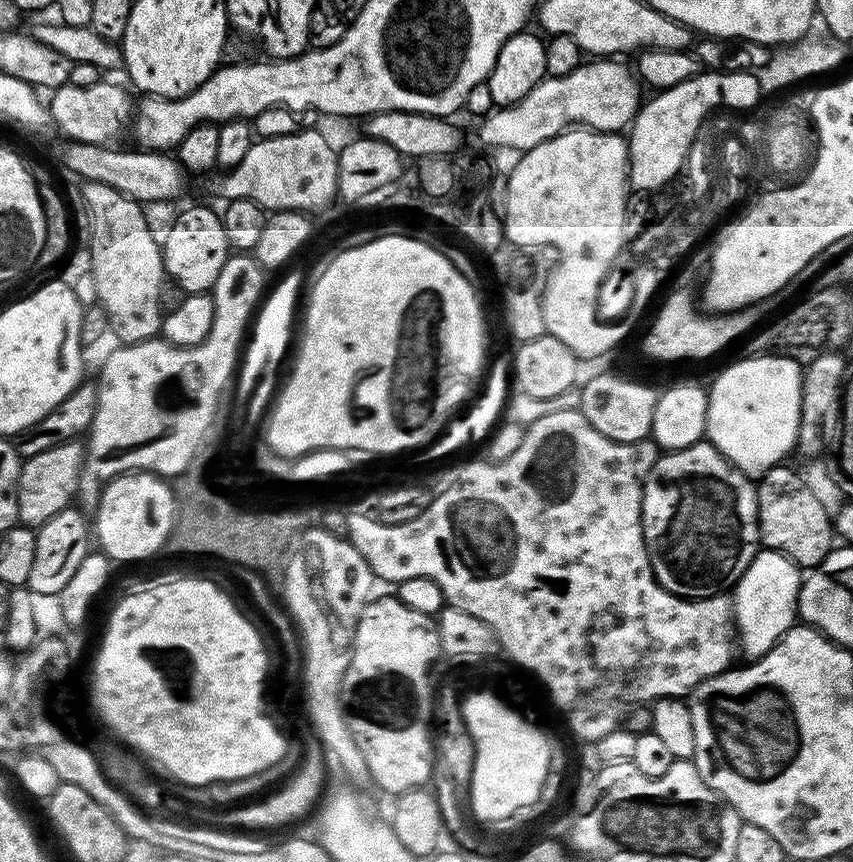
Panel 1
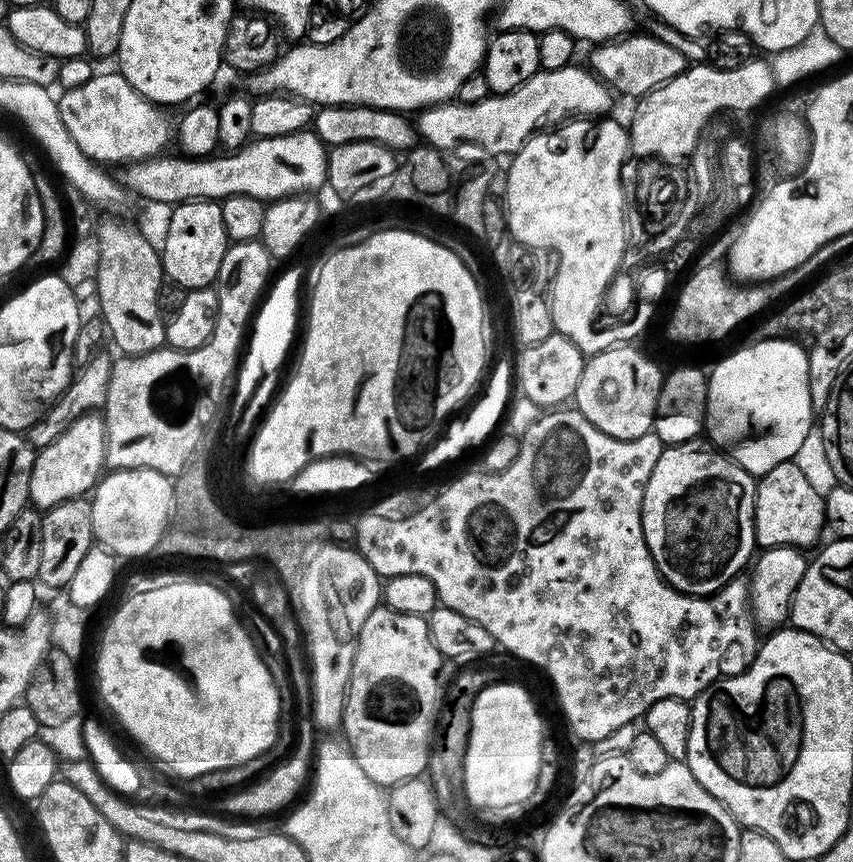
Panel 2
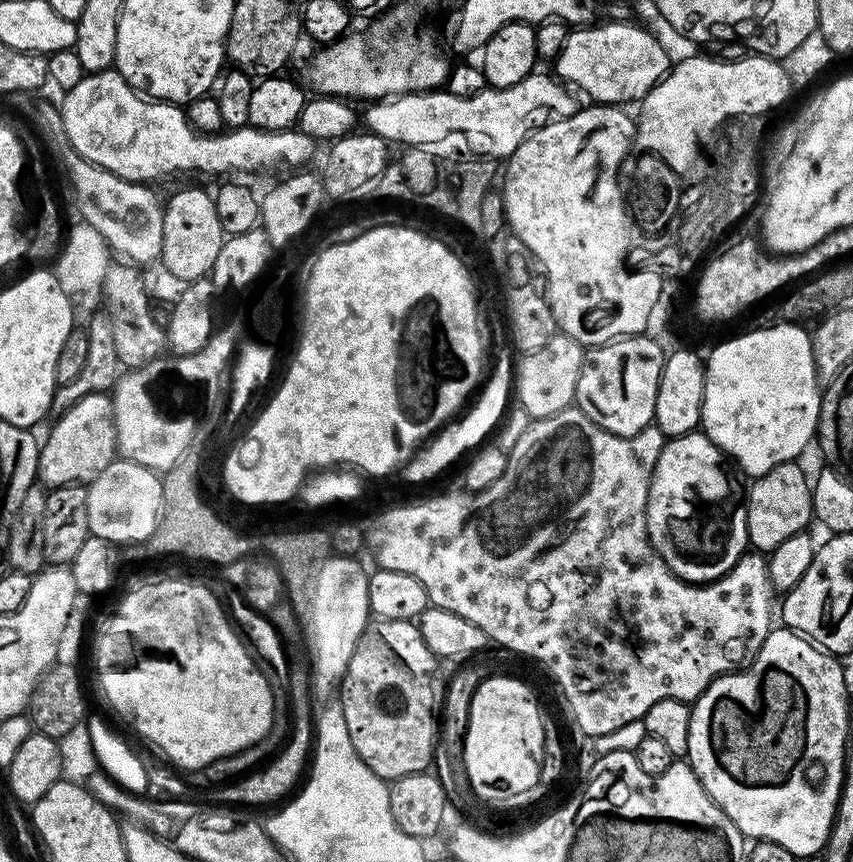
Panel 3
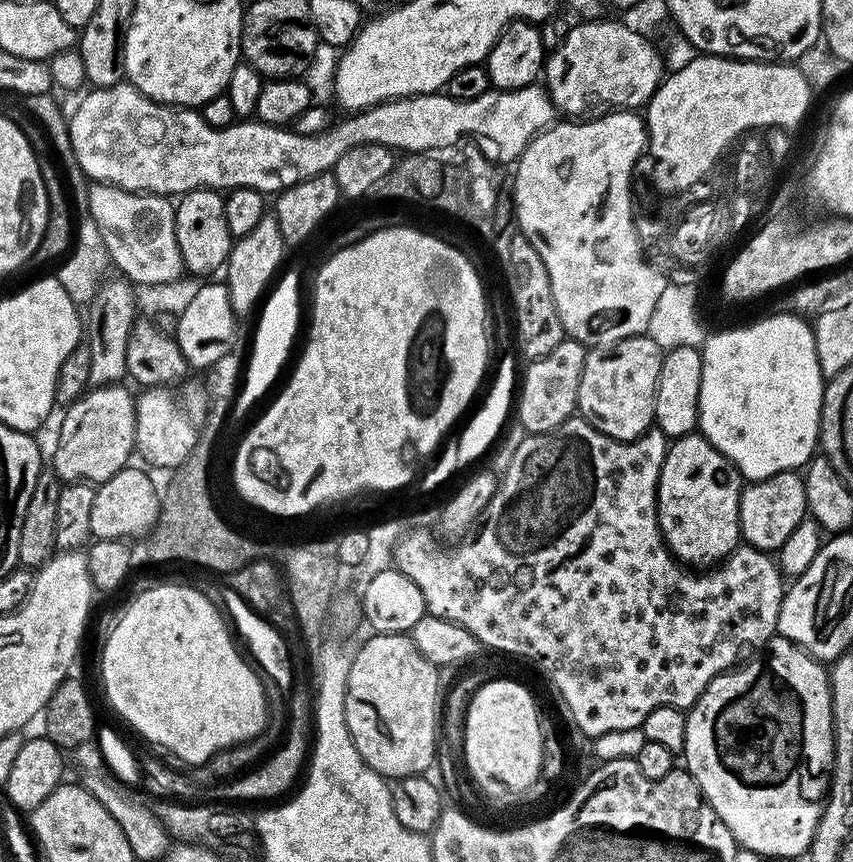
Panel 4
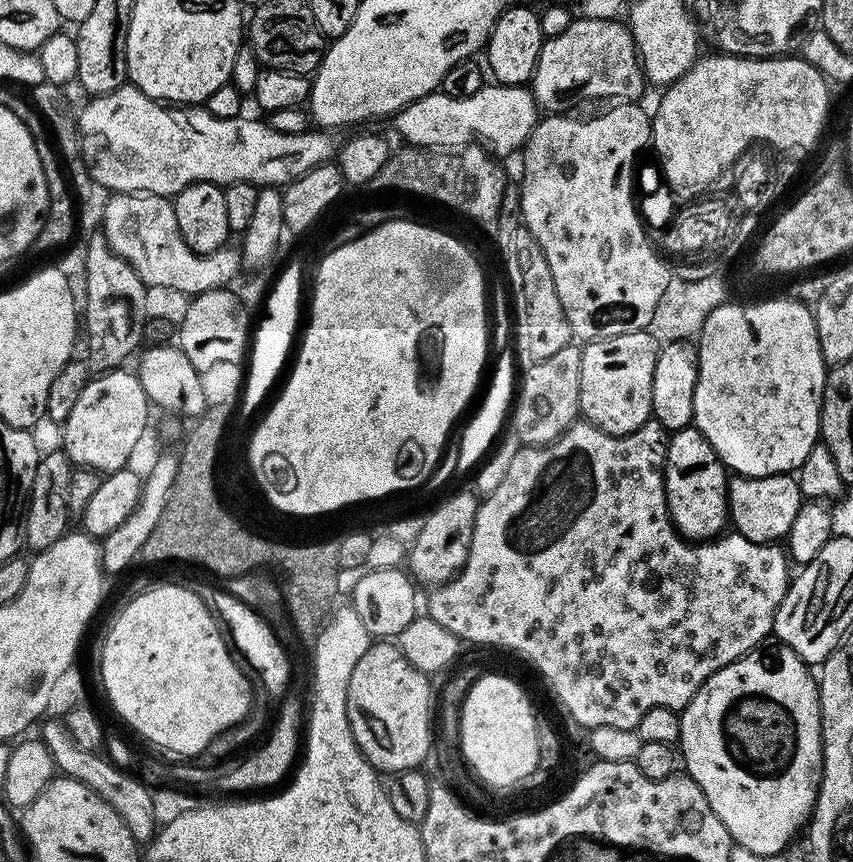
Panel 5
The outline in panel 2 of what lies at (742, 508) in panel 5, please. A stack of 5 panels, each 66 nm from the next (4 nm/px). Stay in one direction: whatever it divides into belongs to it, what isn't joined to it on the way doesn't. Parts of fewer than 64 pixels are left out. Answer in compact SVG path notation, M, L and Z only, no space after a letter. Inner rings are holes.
M792 460L774 466L774 470L759 477L756 485L754 530L757 545L764 550L779 547L808 550L826 532L824 503L825 497L810 486L809 480Z

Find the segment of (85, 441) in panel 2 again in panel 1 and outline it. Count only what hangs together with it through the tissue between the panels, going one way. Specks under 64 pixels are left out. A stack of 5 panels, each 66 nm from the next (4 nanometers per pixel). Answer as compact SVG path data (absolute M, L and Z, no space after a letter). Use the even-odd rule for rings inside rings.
M73 442L54 446L50 450L42 450L42 454L34 454L21 463L18 482L18 520L23 527L33 530L40 528L50 518L54 518L54 514L69 507L77 499L85 455L85 445Z

